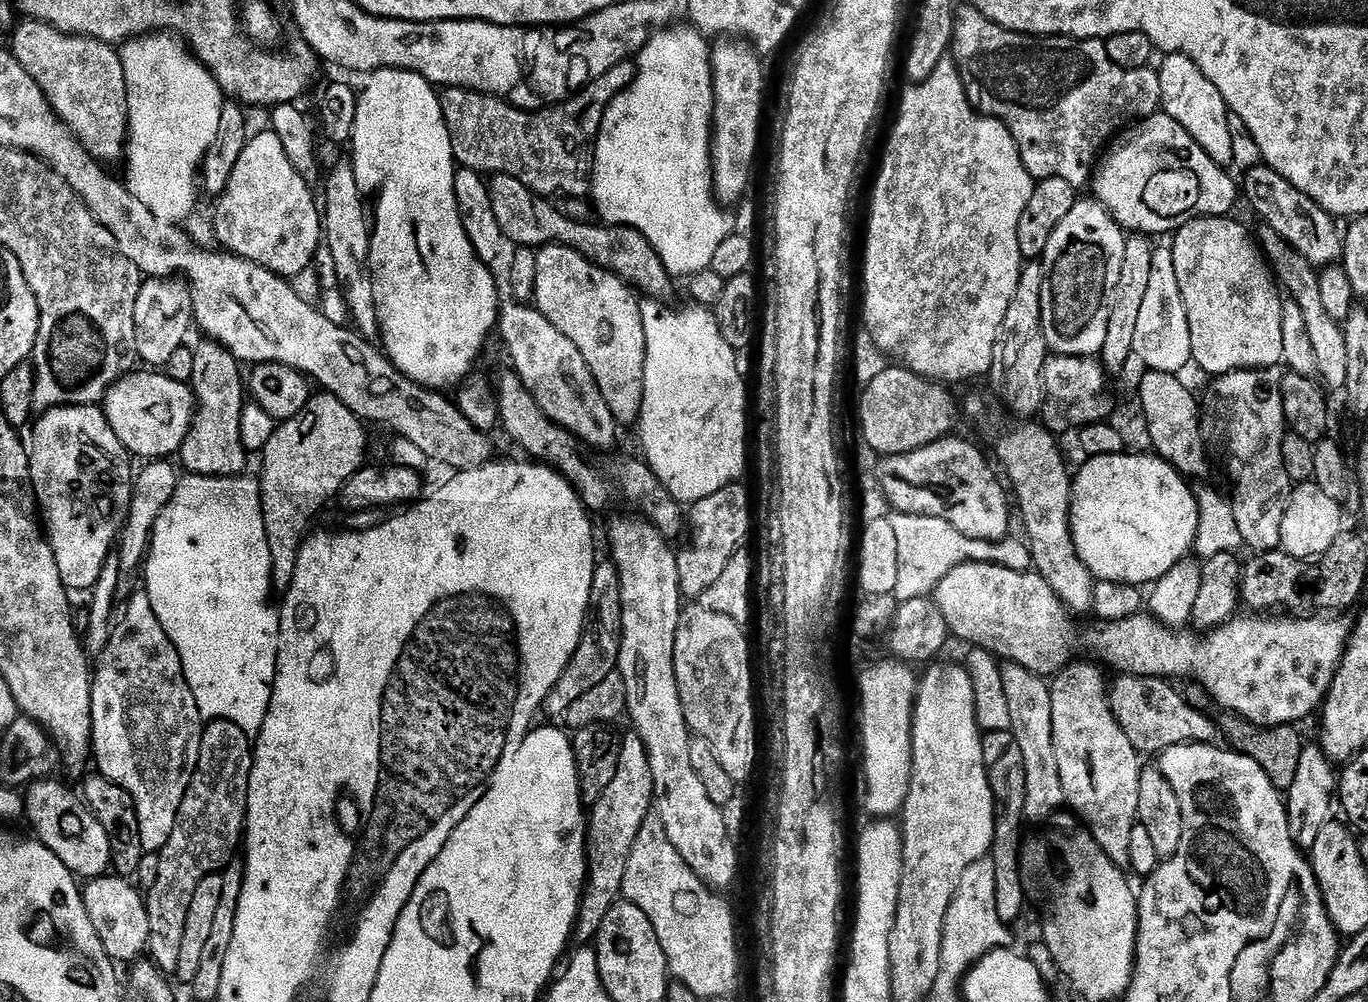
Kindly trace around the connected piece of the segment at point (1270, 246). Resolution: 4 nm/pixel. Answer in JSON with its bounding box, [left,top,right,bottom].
[1258,226,1349,390]

